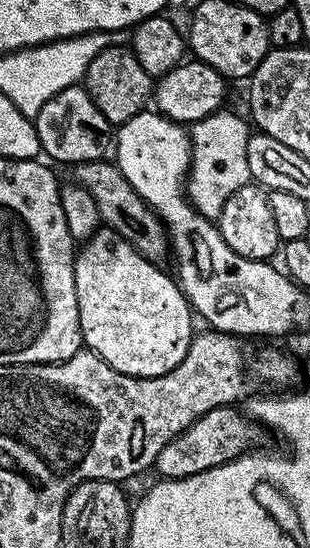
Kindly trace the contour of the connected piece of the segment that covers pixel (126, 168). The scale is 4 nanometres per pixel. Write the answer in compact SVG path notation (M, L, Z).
M142 112L140 114L136 114L135 116L131 116L131 120L127 120L120 128L116 131L115 134L115 150L117 146L117 158L115 157L115 165L119 168L119 172L123 172L123 176L127 180L127 184L131 184L131 188L135 188L135 192L138 196L140 196L146 204L149 205L151 209L157 214L157 217L161 219L165 224L165 228L167 231L167 242L168 245L177 252L177 274L175 273L175 281L178 286L181 288L181 292L183 296L191 296L191 300L193 298L193 292L197 292L197 303L192 307L195 311L196 317L200 319L202 323L206 322L209 316L221 316L221 314L263 314L263 302L259 304L261 308L259 310L255 310L255 306L257 306L257 298L267 298L267 294L263 294L263 292L243 292L243 290L239 290L237 292L237 286L233 286L233 284L239 284L239 282L247 282L247 280L239 280L239 270L241 268L235 268L237 264L233 264L233 260L231 260L231 256L236 256L237 253L229 247L228 244L223 240L223 236L221 235L220 230L217 229L216 225L210 219L203 217L199 213L198 210L195 209L192 202L189 201L187 197L187 179L189 177L189 167L191 165L191 138L187 133L186 127L182 125L180 122L172 122L169 118L166 118L164 114L160 112L152 112L153 114L149 114L150 112Z

